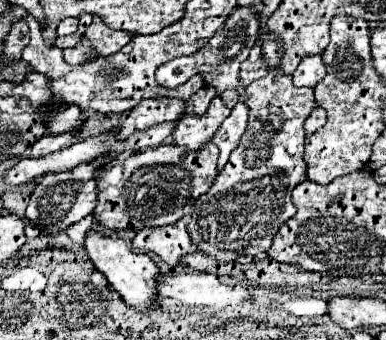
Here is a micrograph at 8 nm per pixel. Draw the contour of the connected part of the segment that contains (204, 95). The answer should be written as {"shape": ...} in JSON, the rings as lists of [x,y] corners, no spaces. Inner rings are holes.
{"shape":[[[205,86],[201,92],[195,92],[185,100],[185,114],[203,114],[209,108],[209,102],[215,98],[215,88]]]}

